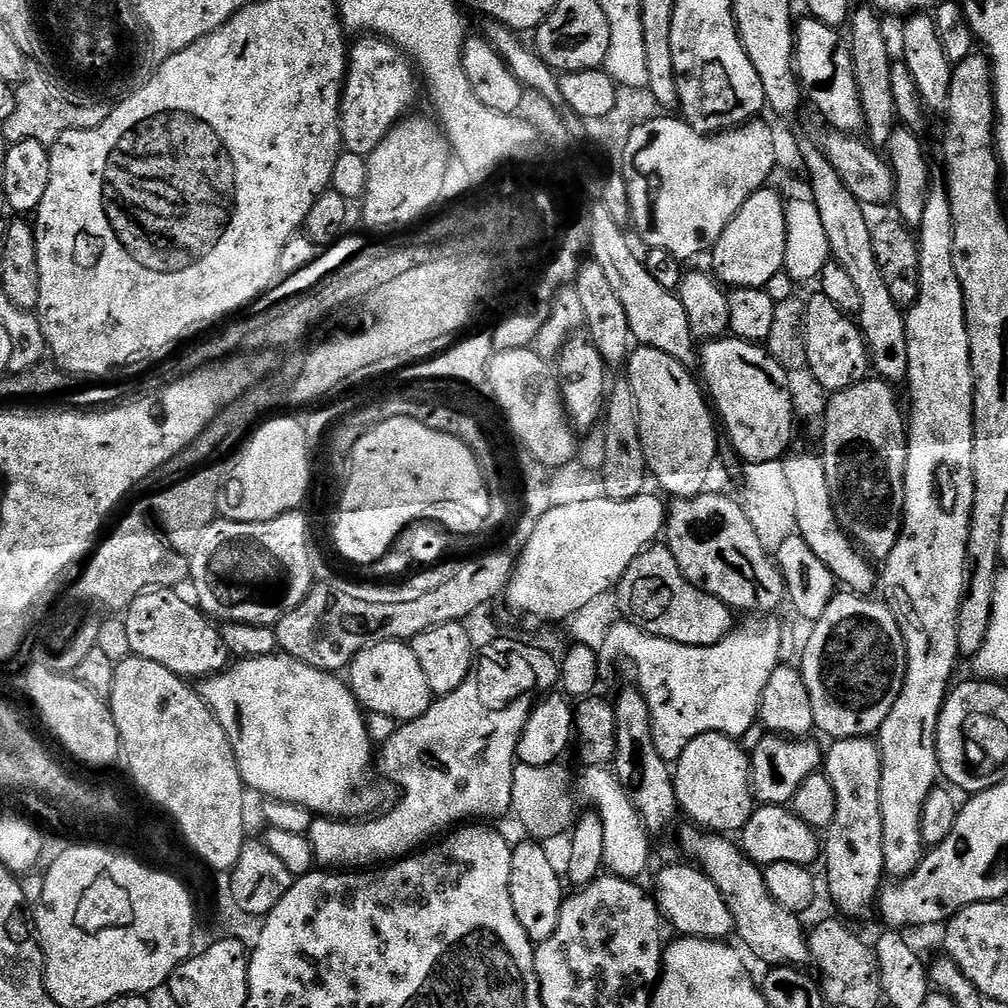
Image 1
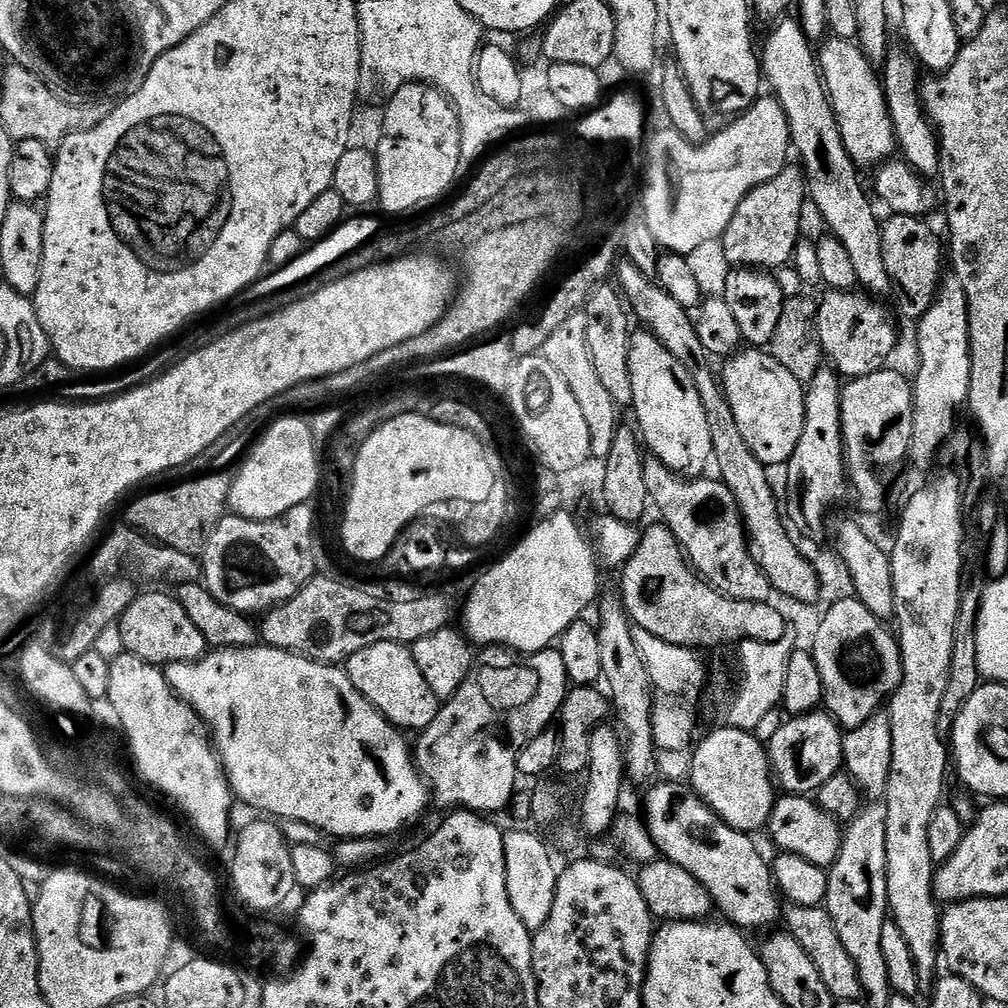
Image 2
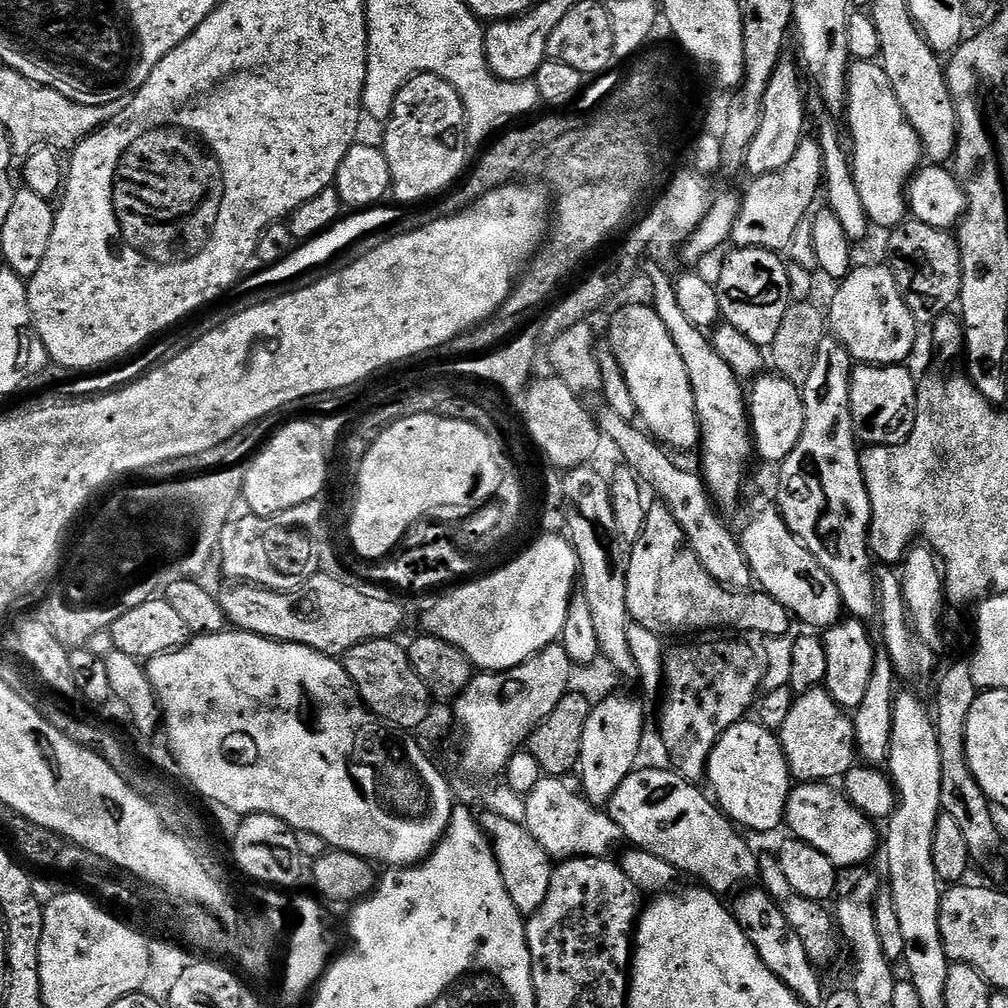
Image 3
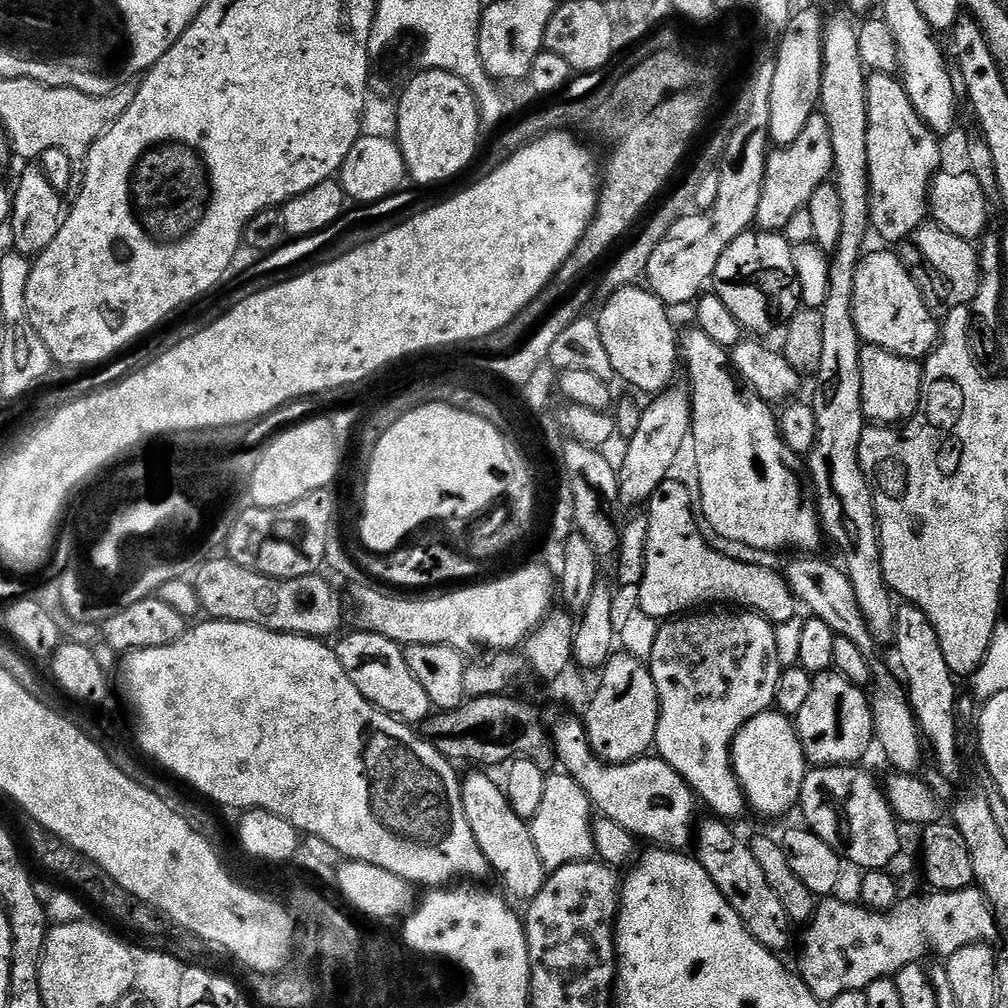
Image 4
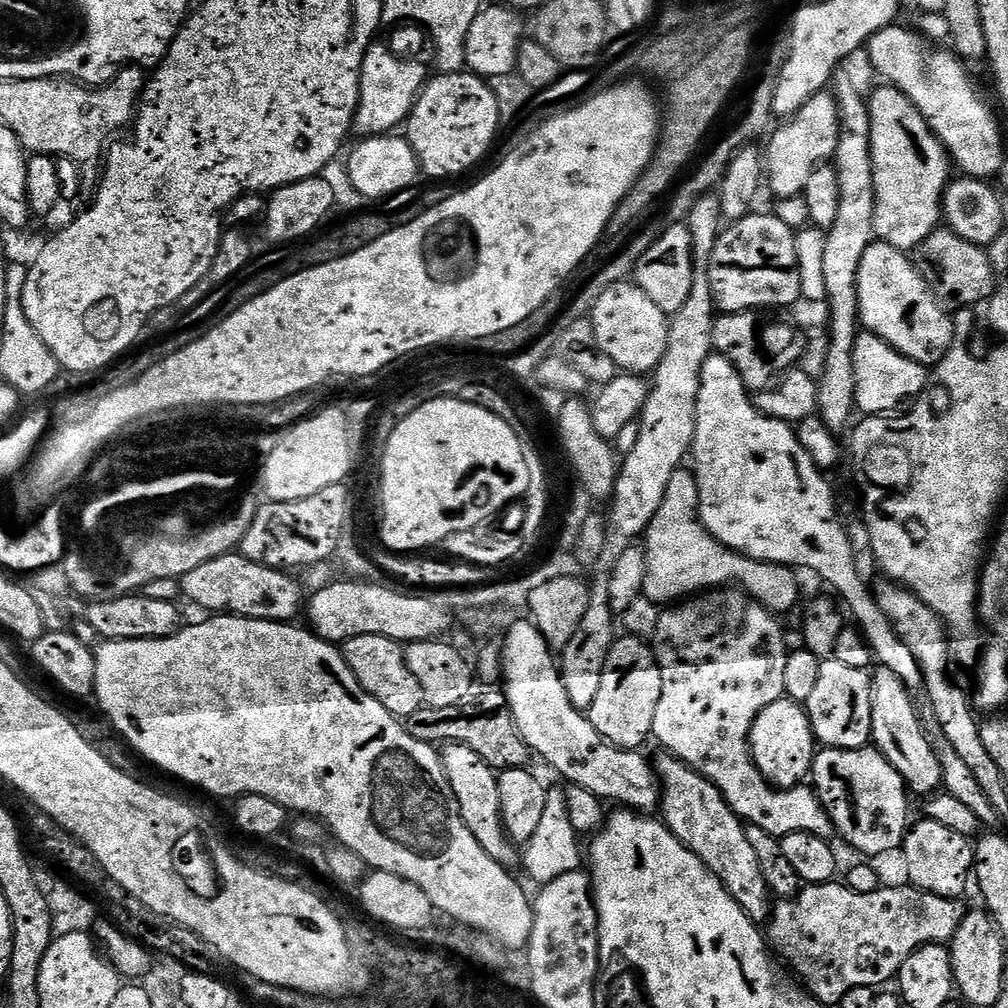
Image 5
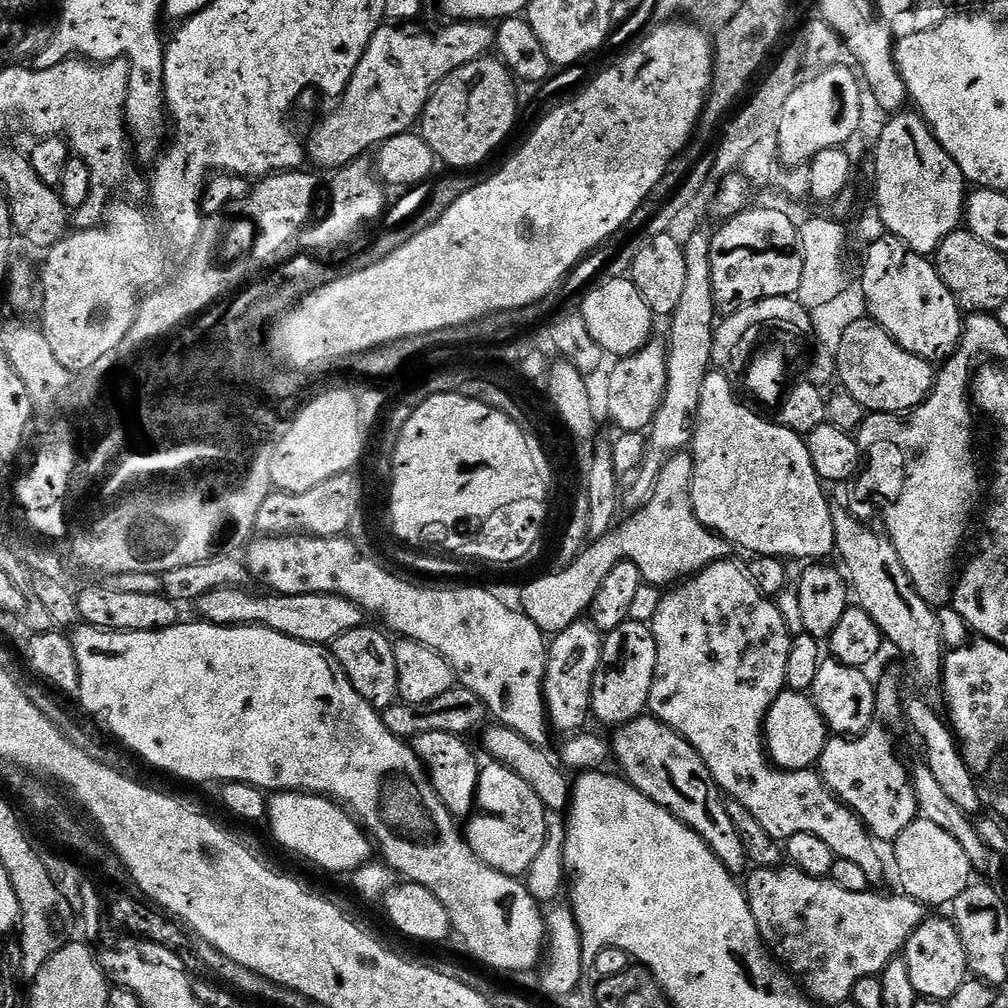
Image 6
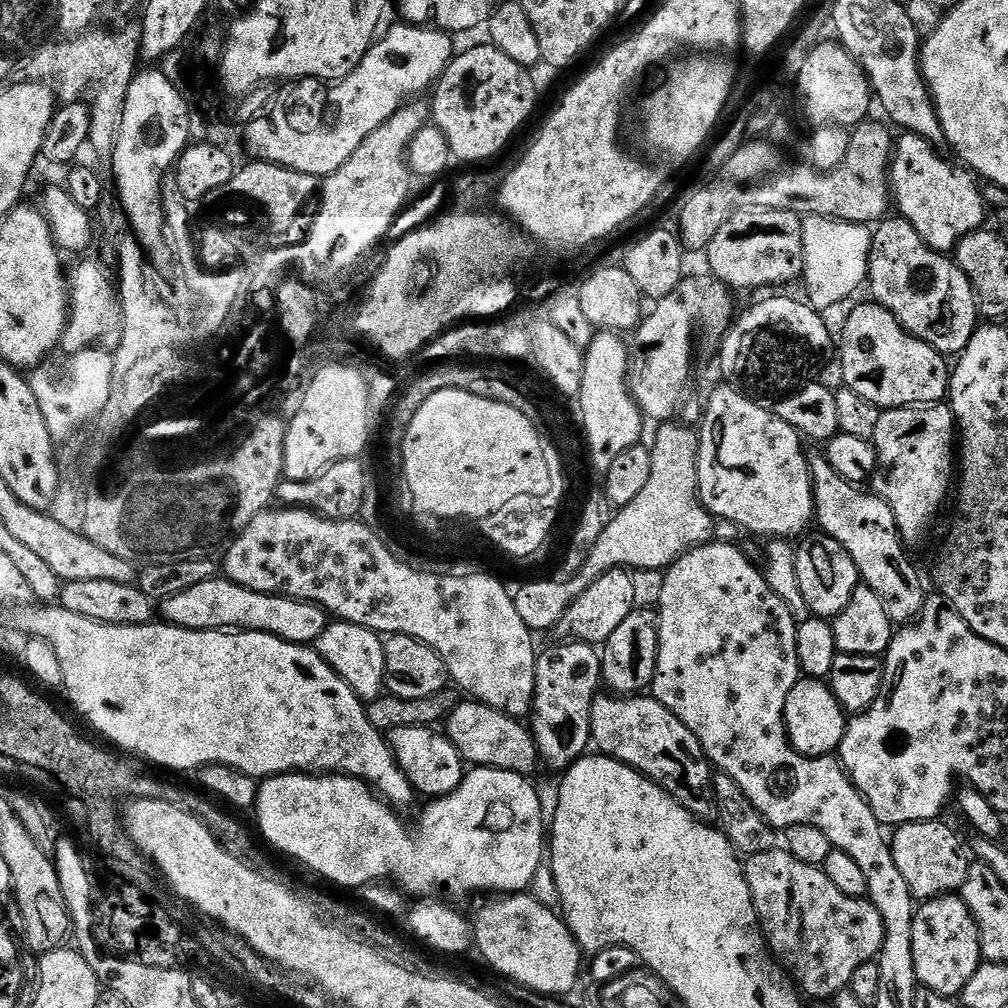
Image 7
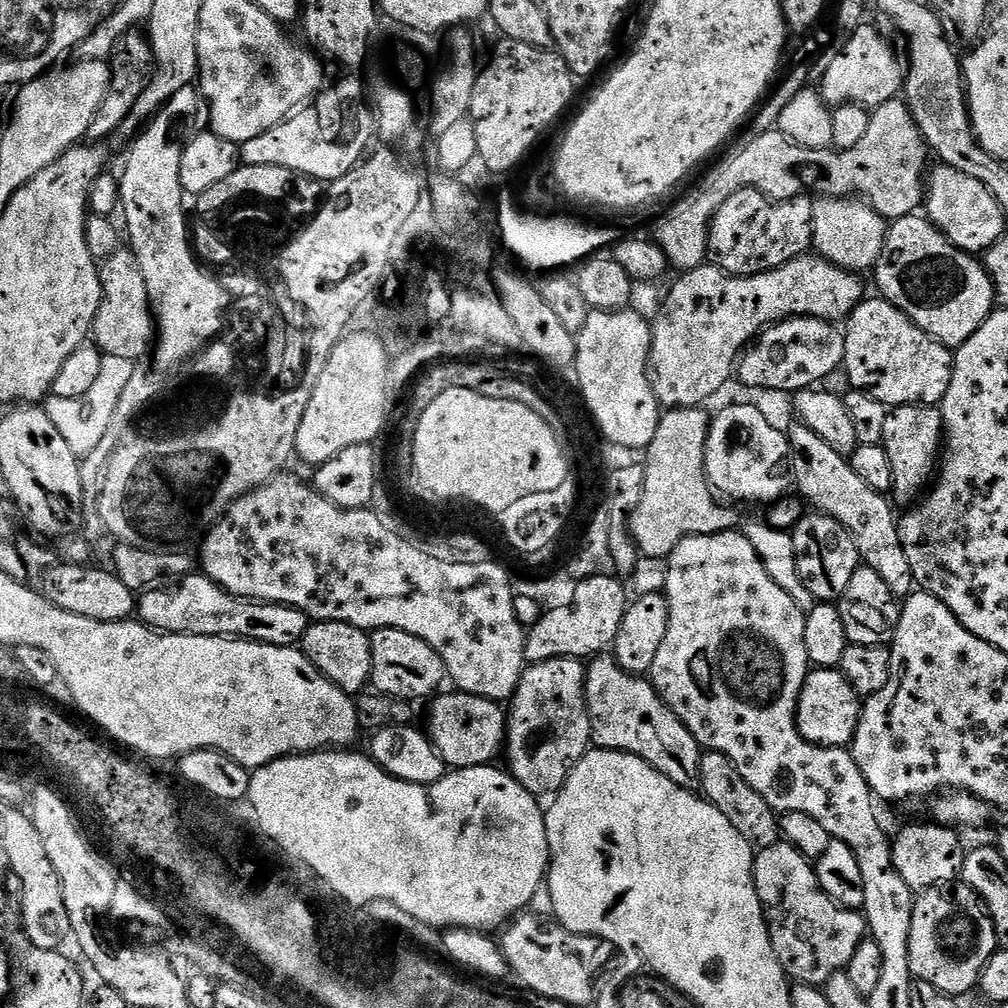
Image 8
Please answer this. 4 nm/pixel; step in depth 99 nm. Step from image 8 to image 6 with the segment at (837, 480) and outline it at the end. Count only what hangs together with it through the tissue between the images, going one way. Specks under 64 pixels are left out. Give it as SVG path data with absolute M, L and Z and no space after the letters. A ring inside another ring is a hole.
M837 507L832 513L834 536L836 538L835 555L840 556L839 563L846 573L851 591L858 599L858 607L866 610L870 618L878 626L889 645L893 644L904 656L912 659L916 672L928 684L939 685L944 670L944 636L940 633L940 620L936 617L937 609L928 604L918 590L914 590L914 582L910 582L910 574L906 574L902 559L887 535L875 532L871 523L859 520L847 507Z

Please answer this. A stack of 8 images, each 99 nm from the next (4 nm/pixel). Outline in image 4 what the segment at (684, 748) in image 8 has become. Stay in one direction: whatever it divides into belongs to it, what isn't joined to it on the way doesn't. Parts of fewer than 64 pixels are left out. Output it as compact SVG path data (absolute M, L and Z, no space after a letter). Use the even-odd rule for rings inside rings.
M720 818L707 819L701 819L694 832L696 859L700 861L706 874L710 874L722 898L730 902L734 914L742 918L748 933L772 952L783 953L783 948L788 944L790 921L786 910L782 910L782 902L778 902L778 894L770 890L770 882L766 882L766 874L762 874L762 866L758 866L751 847L736 837L733 825Z

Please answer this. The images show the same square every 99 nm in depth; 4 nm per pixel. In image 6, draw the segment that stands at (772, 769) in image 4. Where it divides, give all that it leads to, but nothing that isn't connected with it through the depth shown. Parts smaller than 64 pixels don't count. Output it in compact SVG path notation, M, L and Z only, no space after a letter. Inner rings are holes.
M785 690L780 693L774 706L770 706L768 716L764 719L762 735L771 763L778 768L797 772L803 768L819 765L820 755L824 752L830 739L830 729L824 723L822 714L811 695Z

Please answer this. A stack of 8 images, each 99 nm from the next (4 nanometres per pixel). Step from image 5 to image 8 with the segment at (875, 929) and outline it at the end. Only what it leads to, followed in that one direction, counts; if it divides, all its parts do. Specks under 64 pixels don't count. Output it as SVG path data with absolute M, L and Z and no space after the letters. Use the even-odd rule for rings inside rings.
M778 842L755 853L752 873L756 893L762 902L762 910L768 923L770 946L774 946L774 954L782 970L788 975L789 981L796 984L822 986L836 972L845 971L850 958L854 956L854 950L866 938L866 921L857 909L841 908L828 897L818 882L813 861L798 854L794 846Z

